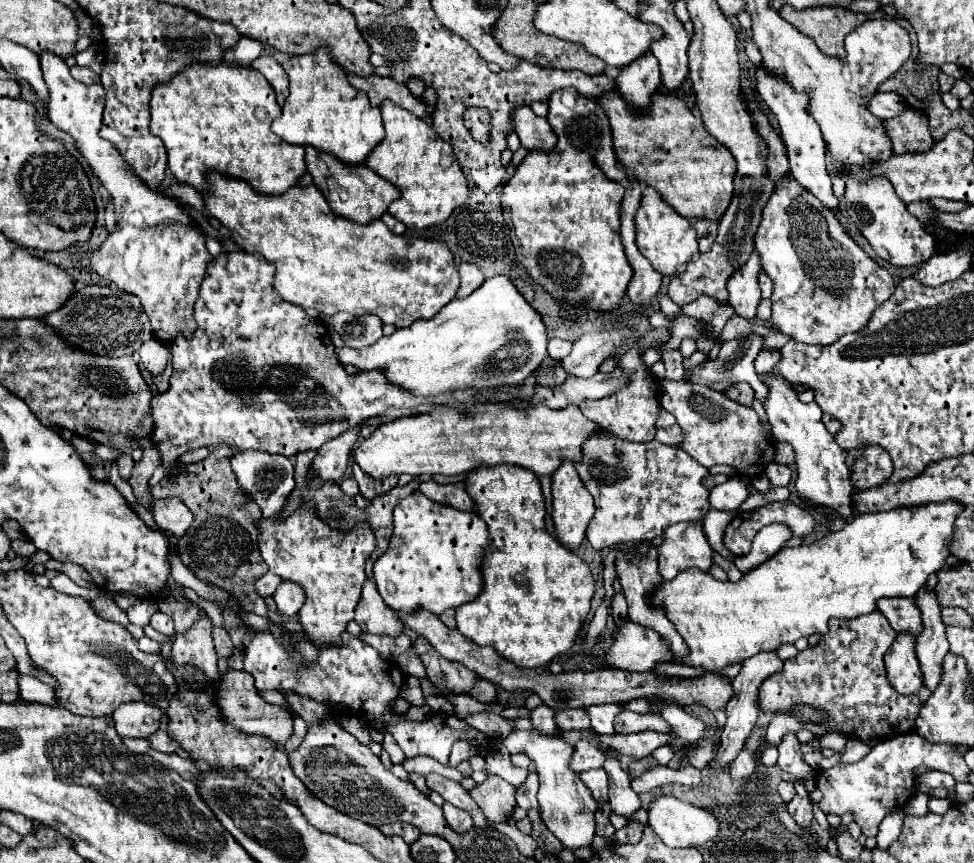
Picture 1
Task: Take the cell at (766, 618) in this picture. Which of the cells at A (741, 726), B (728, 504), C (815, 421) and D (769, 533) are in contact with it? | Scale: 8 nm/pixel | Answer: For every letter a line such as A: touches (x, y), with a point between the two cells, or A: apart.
A: touches (757, 653)
B: apart
C: touches (843, 525)
D: touches (765, 561)

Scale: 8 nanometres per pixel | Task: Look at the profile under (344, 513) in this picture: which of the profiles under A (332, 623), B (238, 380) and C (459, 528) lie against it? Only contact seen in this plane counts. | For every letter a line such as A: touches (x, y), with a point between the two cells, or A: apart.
A: touches (334, 528)
B: touches (305, 450)
C: touches (392, 524)

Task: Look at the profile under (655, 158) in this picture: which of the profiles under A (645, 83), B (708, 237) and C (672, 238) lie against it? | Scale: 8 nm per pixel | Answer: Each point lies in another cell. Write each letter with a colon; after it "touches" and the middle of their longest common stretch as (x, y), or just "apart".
A: touches (631, 109)
B: touches (706, 218)
C: touches (667, 202)

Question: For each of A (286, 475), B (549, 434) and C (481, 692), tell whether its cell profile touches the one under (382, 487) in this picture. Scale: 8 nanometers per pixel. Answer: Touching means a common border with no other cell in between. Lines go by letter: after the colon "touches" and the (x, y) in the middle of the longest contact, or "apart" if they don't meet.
A: apart
B: touches (371, 476)
C: apart

